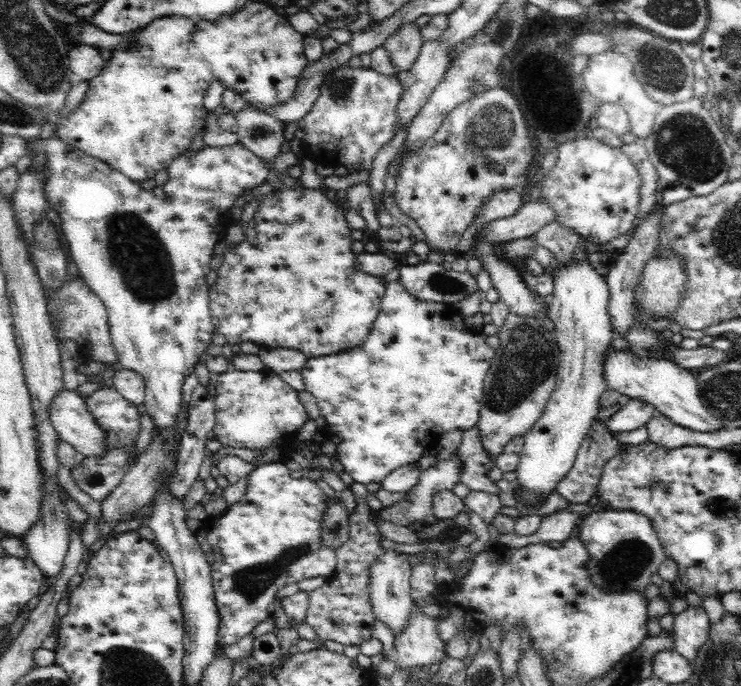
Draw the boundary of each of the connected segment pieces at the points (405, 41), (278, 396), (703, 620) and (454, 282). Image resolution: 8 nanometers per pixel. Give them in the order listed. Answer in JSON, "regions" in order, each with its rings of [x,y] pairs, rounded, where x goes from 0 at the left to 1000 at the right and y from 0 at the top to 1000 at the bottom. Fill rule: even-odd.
{"regions":[[[[548,32],[518,61],[517,70],[524,74],[530,98],[547,108],[556,99],[571,67],[567,39],[560,32]]],[[[317,538],[301,542],[291,554],[291,603],[286,627],[289,640],[296,641],[302,652],[351,656],[354,663],[340,675],[351,671],[363,653],[375,652],[382,659],[379,673],[383,673],[397,692],[406,692],[409,685],[421,685],[416,669],[398,662],[399,650],[394,646],[402,627],[417,612],[402,574],[364,539],[345,542]]],[[[927,882],[922,892],[911,897],[907,934],[910,948],[928,961],[935,974],[941,948],[950,942],[960,914],[950,885]]],[[[570,382],[561,388],[537,386],[545,421],[568,440],[615,445],[648,426],[644,408],[634,397],[613,397],[602,386]]]]}

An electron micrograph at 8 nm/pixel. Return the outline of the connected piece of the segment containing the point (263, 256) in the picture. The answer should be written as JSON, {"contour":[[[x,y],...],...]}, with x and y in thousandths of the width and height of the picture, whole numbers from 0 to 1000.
{"contour":[[[405,265],[398,273],[389,274],[381,271],[378,276],[358,283],[335,328],[336,335],[331,340],[331,353],[321,356],[321,359],[300,360],[302,380],[300,380],[300,388],[293,395],[294,408],[281,423],[290,485],[304,490],[310,503],[324,503],[325,499],[341,499],[348,506],[355,507],[398,507],[409,513],[414,522],[456,516],[487,503],[494,496],[494,490],[503,481],[505,469],[513,456],[516,433],[520,431],[522,411],[520,411],[517,404],[501,402],[480,391],[482,370],[475,366],[474,334],[470,331],[470,325],[467,325],[466,312],[467,306],[464,303],[456,303],[453,294],[440,287],[437,276],[410,274]]]}

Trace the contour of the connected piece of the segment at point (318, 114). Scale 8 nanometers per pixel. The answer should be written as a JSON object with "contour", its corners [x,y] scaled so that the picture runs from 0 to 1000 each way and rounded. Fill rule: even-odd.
{"contour":[[[459,96],[443,105],[437,114],[437,127],[432,131],[426,149],[421,157],[409,169],[405,176],[405,185],[412,190],[410,201],[406,210],[410,226],[421,229],[424,238],[435,238],[444,243],[467,242],[470,251],[484,248],[502,248],[502,235],[510,219],[522,207],[532,201],[534,192],[534,178],[537,178],[537,165],[534,155],[545,137],[545,121],[534,112],[521,111],[507,105],[498,98],[471,98]]]}

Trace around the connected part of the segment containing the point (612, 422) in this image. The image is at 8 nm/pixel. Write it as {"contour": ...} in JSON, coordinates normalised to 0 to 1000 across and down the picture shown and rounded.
{"contour":[[[845,582],[837,596],[818,612],[818,622],[827,631],[850,630],[870,620],[881,606],[885,593],[864,582]]]}

